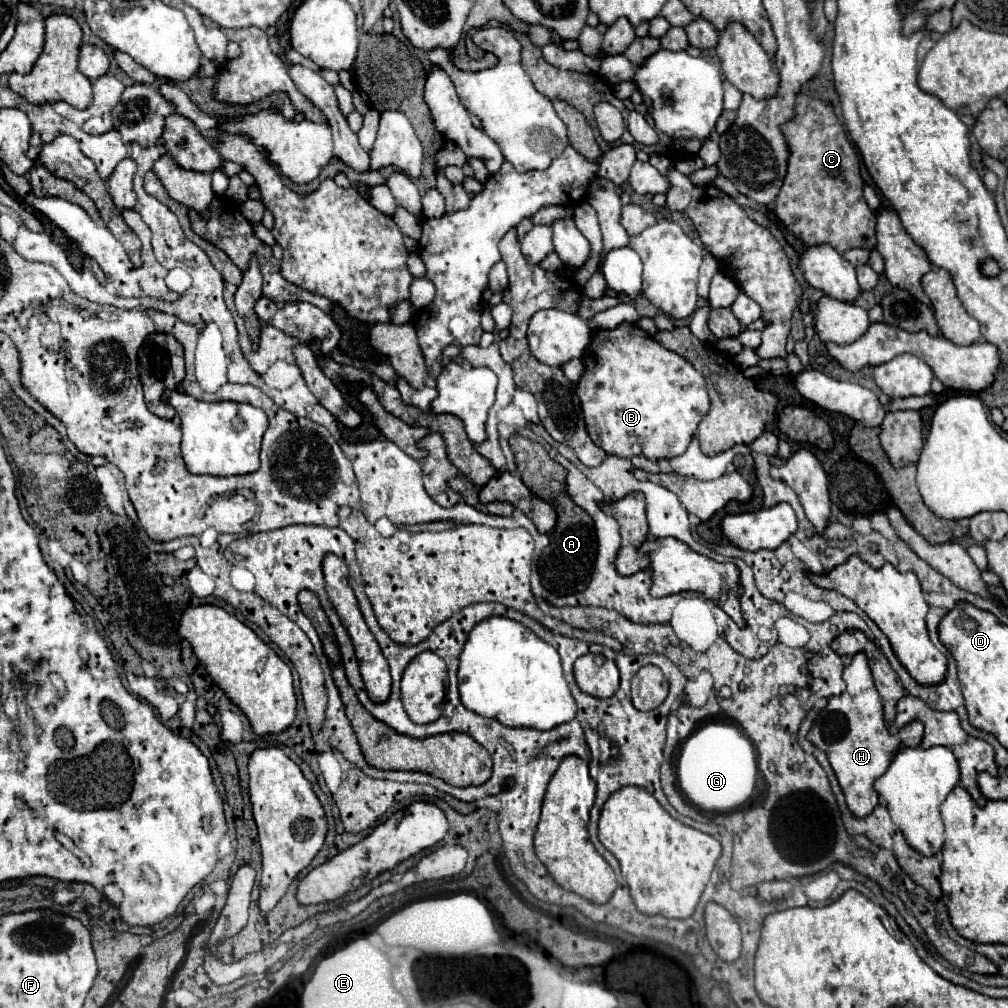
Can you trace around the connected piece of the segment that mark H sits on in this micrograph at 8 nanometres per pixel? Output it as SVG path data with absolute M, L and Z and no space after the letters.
M863 652L855 654L853 662L843 670L843 680L847 684L845 692L841 692L839 696L831 696L829 704L819 712L807 738L827 752L835 776L843 788L849 810L857 818L863 818L869 812L873 812L873 808L879 804L879 796L873 790L875 778L879 778L887 770L893 756L901 748L921 744L923 724L919 720L913 720L911 724L903 726L897 734L889 734L887 724L883 720L883 704L875 690L873 676Z

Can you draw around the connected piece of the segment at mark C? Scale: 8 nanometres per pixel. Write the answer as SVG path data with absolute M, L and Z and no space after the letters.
M799 94L795 104L795 118L789 124L785 124L783 132L787 136L791 158L785 182L775 200L775 214L779 216L779 220L807 246L831 244L839 254L851 248L871 250L875 246L875 212L867 206L863 198L863 180L859 174L857 152L847 140L847 134L837 116L833 114L831 106L823 100Z

